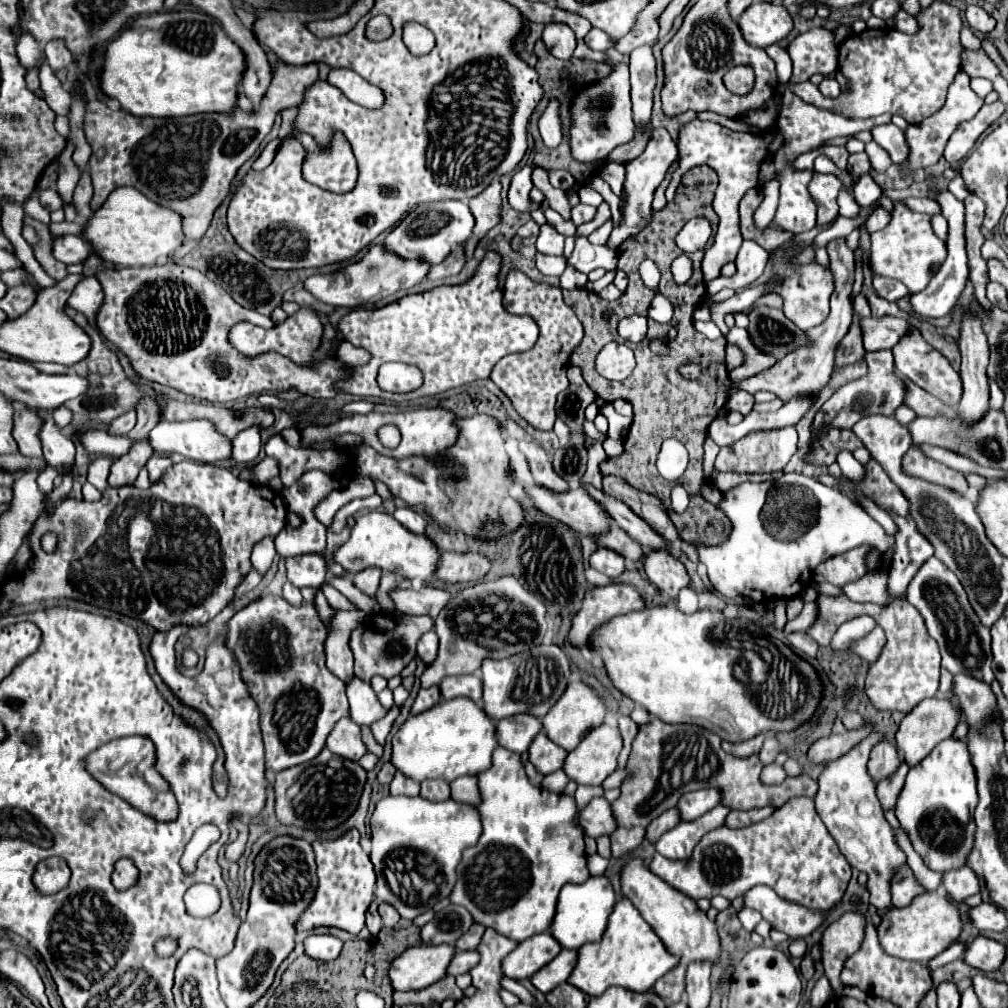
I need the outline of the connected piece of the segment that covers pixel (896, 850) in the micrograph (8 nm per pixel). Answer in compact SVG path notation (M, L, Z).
M873 730L873 734L863 738L859 746L853 746L839 760L827 764L819 776L819 792L815 794L817 814L821 816L833 840L837 842L841 854L847 858L847 862L853 868L869 876L869 882L867 882L867 890L871 894L869 904L875 906L877 910L887 910L891 906L889 884L897 868L907 858L895 840L895 832L891 824L883 816L883 810L875 796L875 782L867 774L869 752L877 742L883 742L883 740L887 740L887 736L883 732Z

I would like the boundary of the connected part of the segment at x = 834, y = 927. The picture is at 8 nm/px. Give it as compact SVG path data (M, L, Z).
M845 912L839 920L829 924L823 930L821 936L821 954L823 954L823 970L825 976L831 982L833 993L837 997L867 998L868 994L857 987L843 986L839 980L839 972L843 968L843 954L845 960L855 954L863 942L863 926L865 926L865 916L859 912Z

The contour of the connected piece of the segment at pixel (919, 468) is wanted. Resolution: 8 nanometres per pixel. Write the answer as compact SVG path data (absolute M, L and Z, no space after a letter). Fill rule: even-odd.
M911 446L911 450L907 450L907 456L903 456L903 474L923 478L925 482L935 482L943 488L955 490L957 494L967 492L965 474L961 474L959 470L953 470L941 462L935 462L933 458L923 458L921 450L915 446Z

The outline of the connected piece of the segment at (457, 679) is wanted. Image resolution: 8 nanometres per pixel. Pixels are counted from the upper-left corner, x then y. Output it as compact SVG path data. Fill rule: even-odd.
M447 676L441 684L441 696L443 700L465 696L473 702L481 704L481 678L479 676Z

